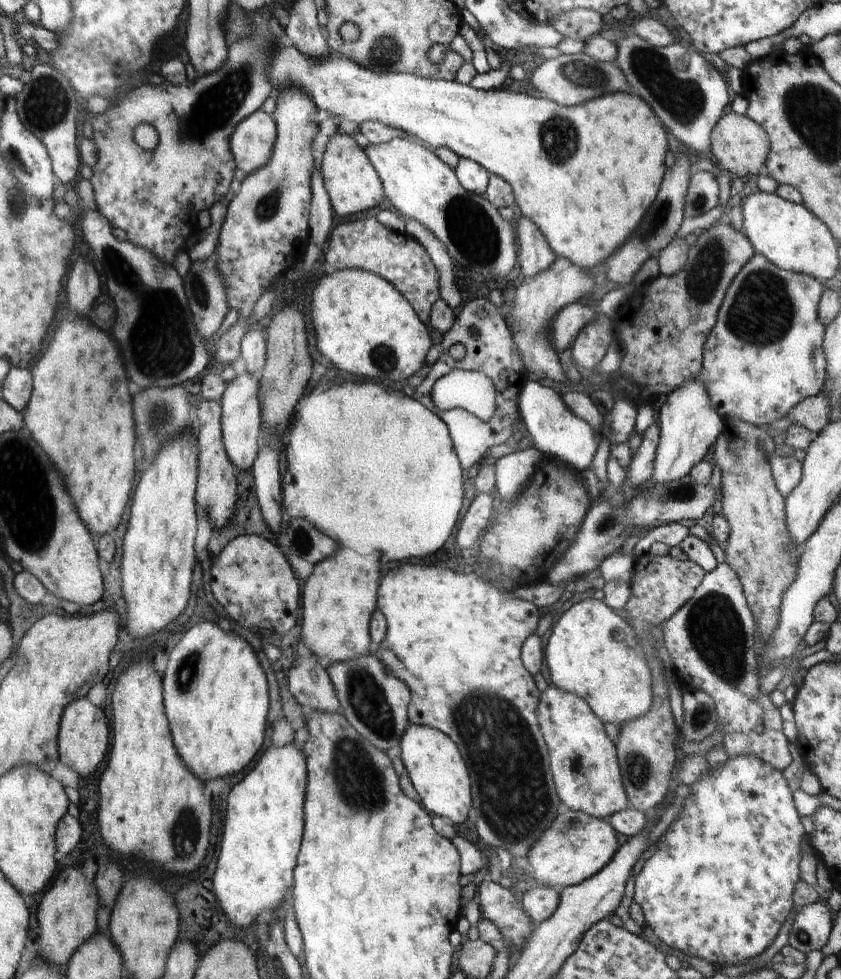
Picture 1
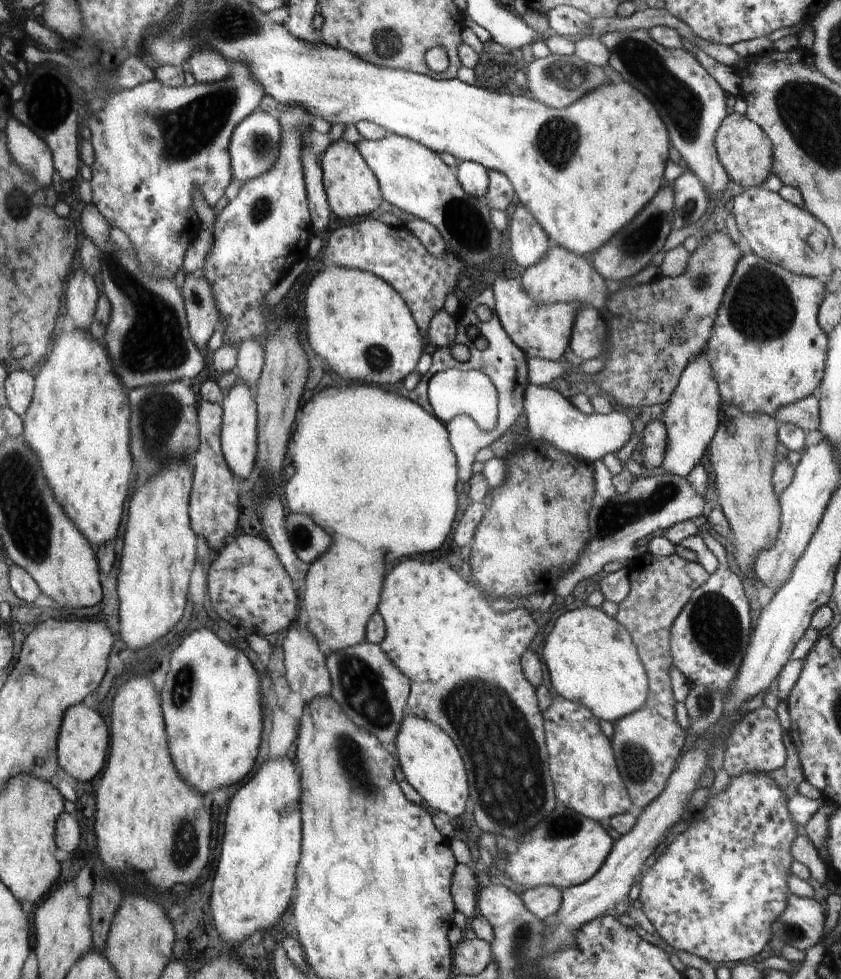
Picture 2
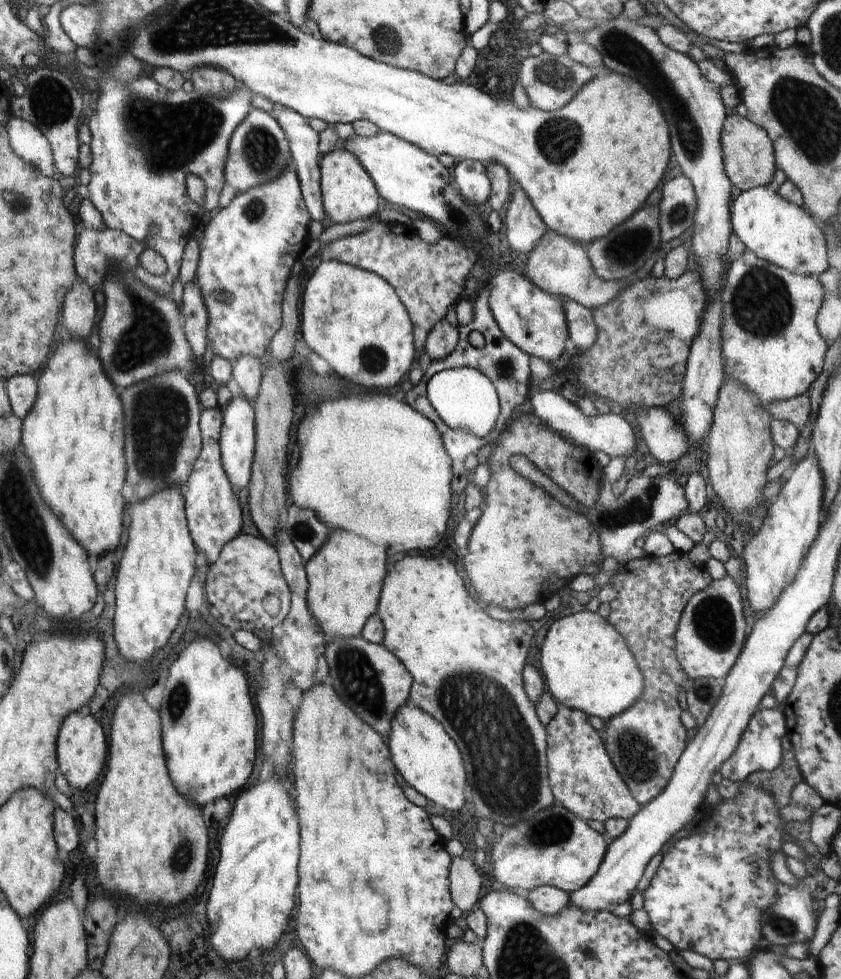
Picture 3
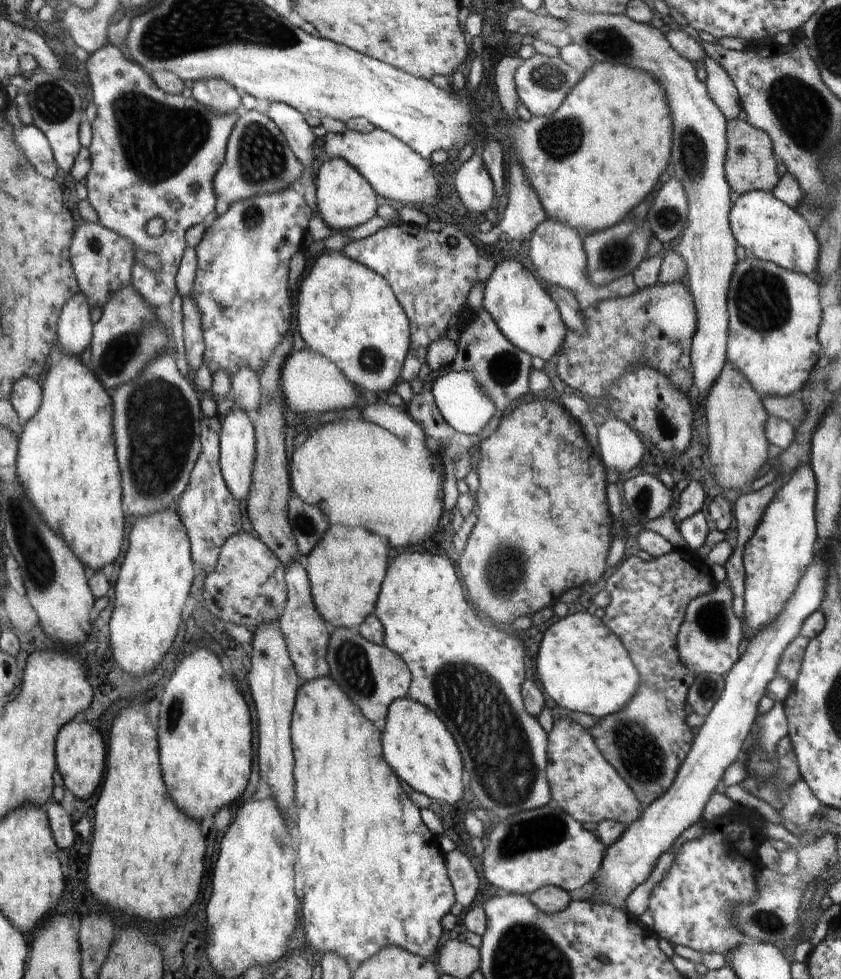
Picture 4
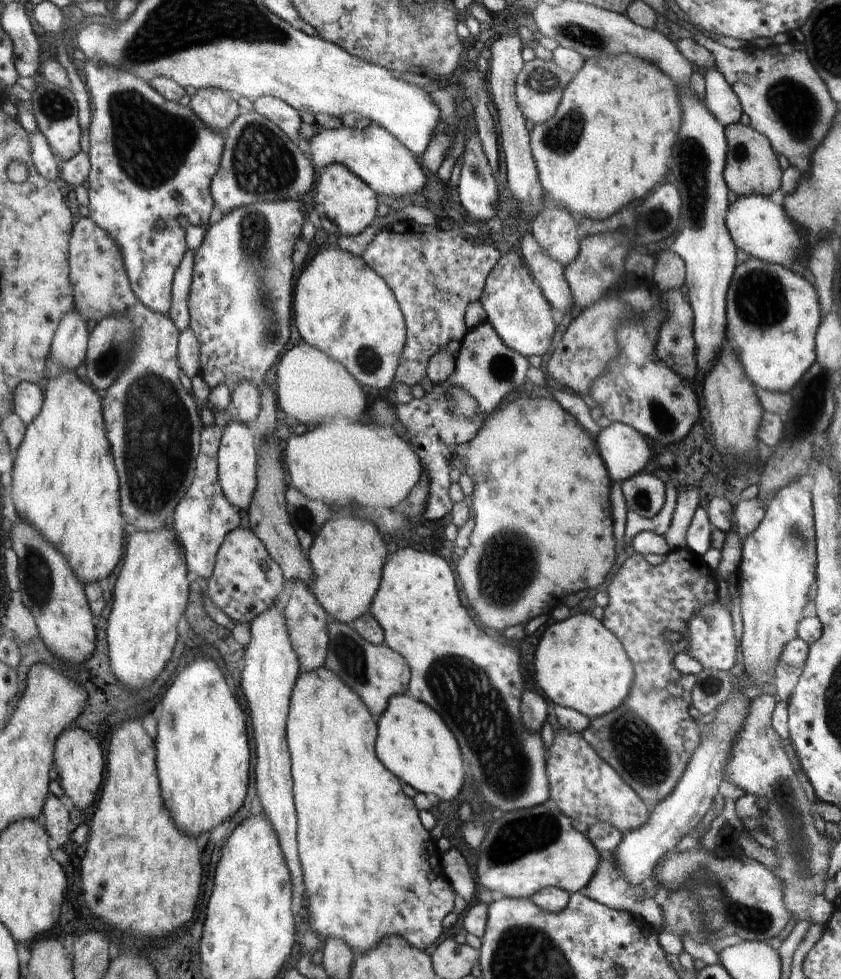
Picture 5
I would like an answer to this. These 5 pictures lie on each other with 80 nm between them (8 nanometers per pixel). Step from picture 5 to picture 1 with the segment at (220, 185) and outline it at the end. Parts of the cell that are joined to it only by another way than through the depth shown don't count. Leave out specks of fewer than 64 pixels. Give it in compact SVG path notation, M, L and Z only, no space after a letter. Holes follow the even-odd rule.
M261 110L238 124L231 136L231 151L244 176L253 175L269 161L276 137L275 120Z

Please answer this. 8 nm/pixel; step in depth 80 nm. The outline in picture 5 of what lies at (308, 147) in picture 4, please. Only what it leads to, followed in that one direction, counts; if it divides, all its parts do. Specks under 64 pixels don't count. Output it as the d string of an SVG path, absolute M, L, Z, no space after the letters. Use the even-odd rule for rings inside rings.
M263 96L253 101L253 109L258 114L265 116L270 122L277 124L296 144L305 147L305 143L298 141L298 133L300 132L299 112L286 104L283 100L274 98L273 96Z

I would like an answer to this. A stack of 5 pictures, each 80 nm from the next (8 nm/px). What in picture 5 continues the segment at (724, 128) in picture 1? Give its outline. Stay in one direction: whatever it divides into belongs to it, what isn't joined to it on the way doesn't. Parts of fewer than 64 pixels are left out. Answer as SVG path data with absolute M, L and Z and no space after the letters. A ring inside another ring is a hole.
M740 122L728 125L725 128L725 135L728 150L723 177L727 187L738 196L752 194L770 196L777 191L781 185L783 170L780 169L777 154L772 150L768 138L750 125Z

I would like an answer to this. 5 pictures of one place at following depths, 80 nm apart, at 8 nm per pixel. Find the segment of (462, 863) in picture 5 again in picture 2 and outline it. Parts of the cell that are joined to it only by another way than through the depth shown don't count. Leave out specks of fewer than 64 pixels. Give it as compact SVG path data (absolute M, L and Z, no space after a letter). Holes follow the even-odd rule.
M458 863L452 875L452 898L458 911L470 922L477 912L479 890L476 880L477 871L466 864Z

